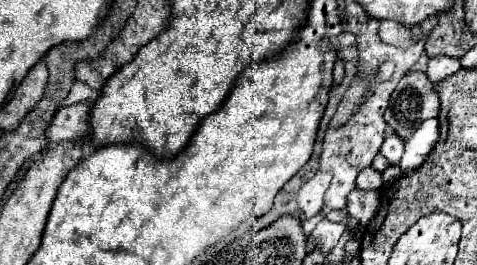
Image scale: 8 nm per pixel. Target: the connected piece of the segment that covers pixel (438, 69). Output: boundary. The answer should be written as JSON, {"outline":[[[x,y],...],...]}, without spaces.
{"outline":[[[439,56],[439,58],[431,58],[429,60],[429,68],[427,68],[427,78],[437,84],[449,76],[453,76],[457,70],[461,68],[457,58],[449,58],[449,56]]]}

